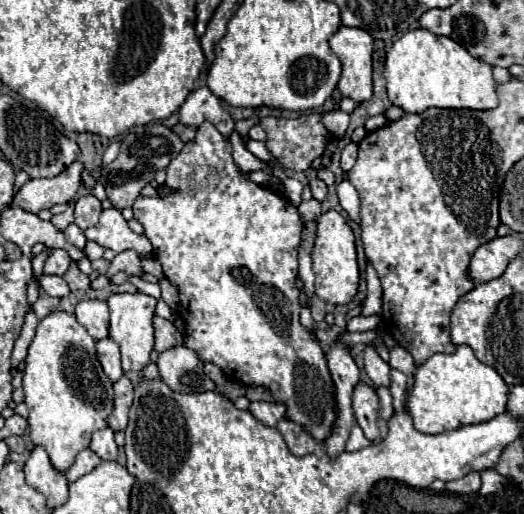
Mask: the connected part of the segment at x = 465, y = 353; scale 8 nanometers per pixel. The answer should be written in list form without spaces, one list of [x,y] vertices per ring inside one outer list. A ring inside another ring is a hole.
[[[459,345],[455,353],[435,353],[425,363],[415,365],[413,385],[407,391],[407,413],[413,417],[413,425],[421,433],[453,431],[461,425],[489,421],[505,411],[507,383],[501,375],[481,363],[471,347]]]

